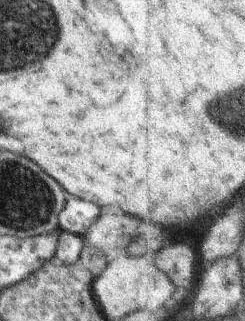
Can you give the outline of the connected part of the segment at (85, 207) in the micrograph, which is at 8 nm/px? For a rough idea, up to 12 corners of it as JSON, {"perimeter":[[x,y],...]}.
{"perimeter":[[76,196],[66,199],[59,231],[82,236],[99,208]]}

